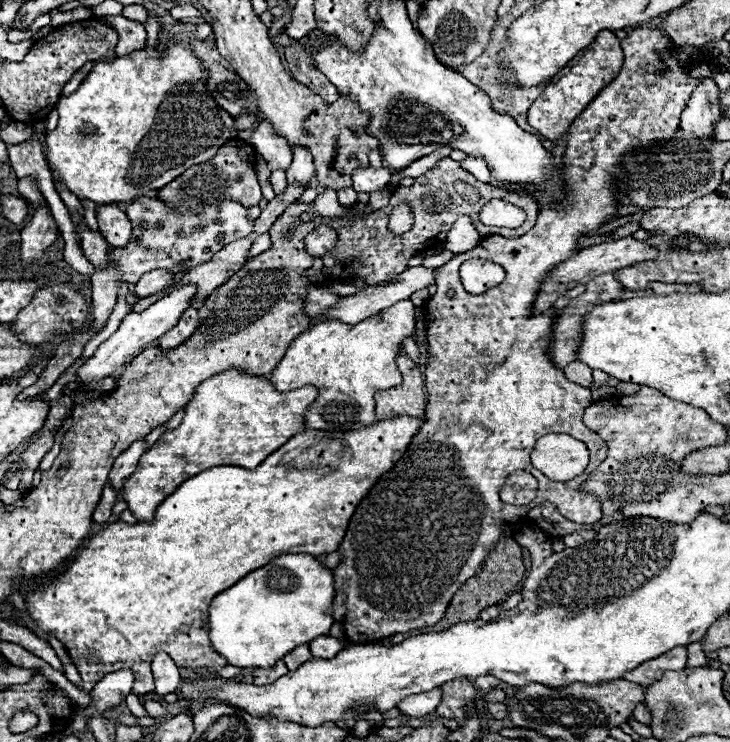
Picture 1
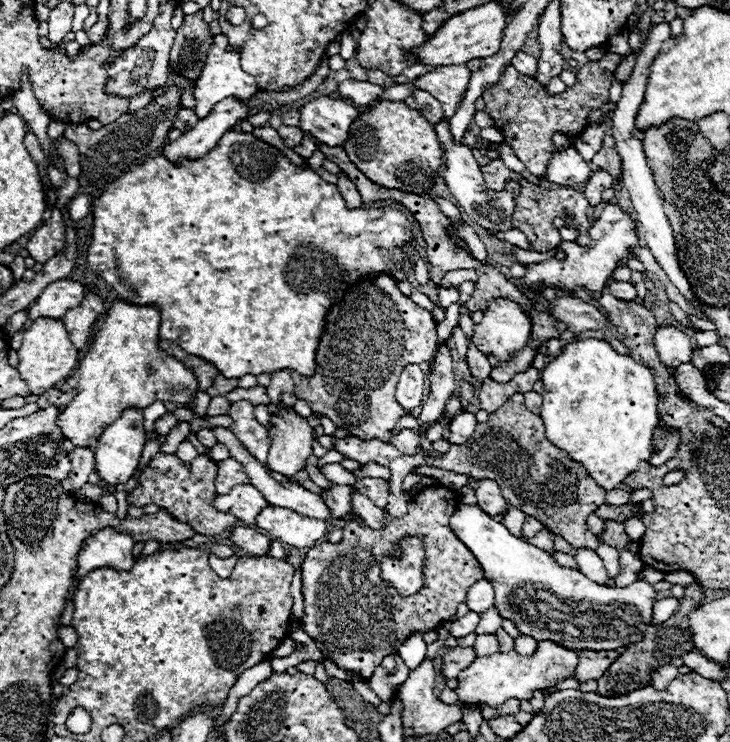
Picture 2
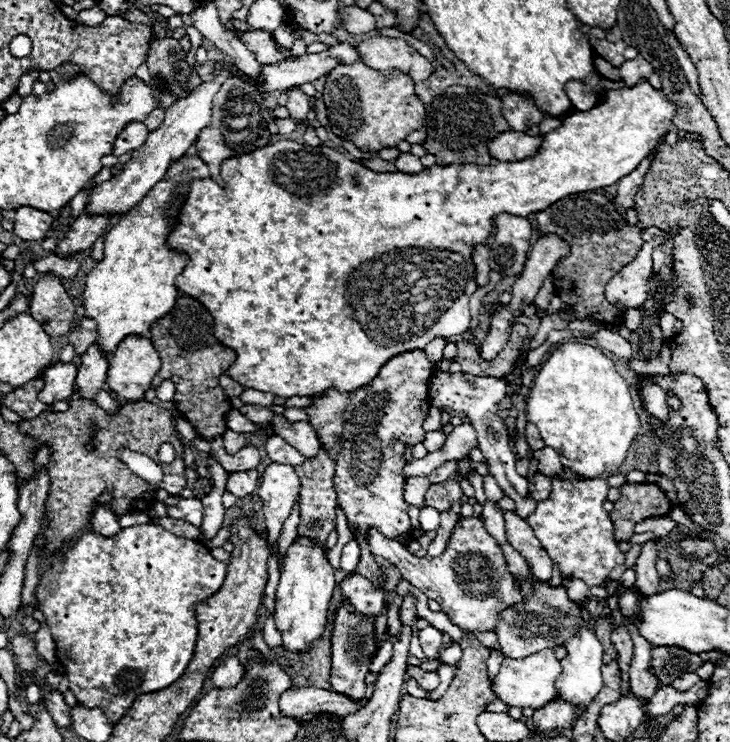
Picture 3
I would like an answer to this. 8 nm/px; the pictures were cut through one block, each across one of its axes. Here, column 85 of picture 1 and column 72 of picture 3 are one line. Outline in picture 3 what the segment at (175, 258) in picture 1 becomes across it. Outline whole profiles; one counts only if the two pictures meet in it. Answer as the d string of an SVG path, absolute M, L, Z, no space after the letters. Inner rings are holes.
M82 318L82 320L78 320L78 326L70 332L68 344L74 346L76 356L82 356L96 342L96 336L98 336L96 322L90 318Z

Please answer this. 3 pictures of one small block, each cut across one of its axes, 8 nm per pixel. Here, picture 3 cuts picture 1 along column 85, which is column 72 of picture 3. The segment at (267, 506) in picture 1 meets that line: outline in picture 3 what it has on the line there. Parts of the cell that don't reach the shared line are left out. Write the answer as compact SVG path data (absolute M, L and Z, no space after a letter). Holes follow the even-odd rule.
M138 524L138 526L130 526L130 528L122 528L114 538L104 538L100 534L94 532L86 532L82 534L70 550L64 552L64 556L52 564L52 568L40 578L38 588L36 588L36 600L38 600L38 610L44 614L46 624L52 632L54 644L56 644L56 656L58 656L58 664L64 668L66 676L70 678L70 690L76 694L76 700L84 706L84 708L100 708L108 722L114 726L132 706L132 702L148 692L158 692L170 684L174 684L182 672L186 670L188 662L192 660L194 654L194 646L196 646L196 636L198 636L198 622L196 622L196 606L210 598L212 594L216 594L222 586L226 578L226 562L216 560L210 550L196 540L186 540L180 536L174 536L172 532L164 530L162 526L156 524Z

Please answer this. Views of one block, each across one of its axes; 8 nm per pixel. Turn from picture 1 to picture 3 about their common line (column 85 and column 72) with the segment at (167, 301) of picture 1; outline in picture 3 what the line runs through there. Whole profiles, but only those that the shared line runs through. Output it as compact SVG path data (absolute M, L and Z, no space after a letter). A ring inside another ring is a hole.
M56 362L44 372L44 388L40 390L40 402L54 404L58 400L68 400L74 392L74 380L76 380L78 368L70 364Z

